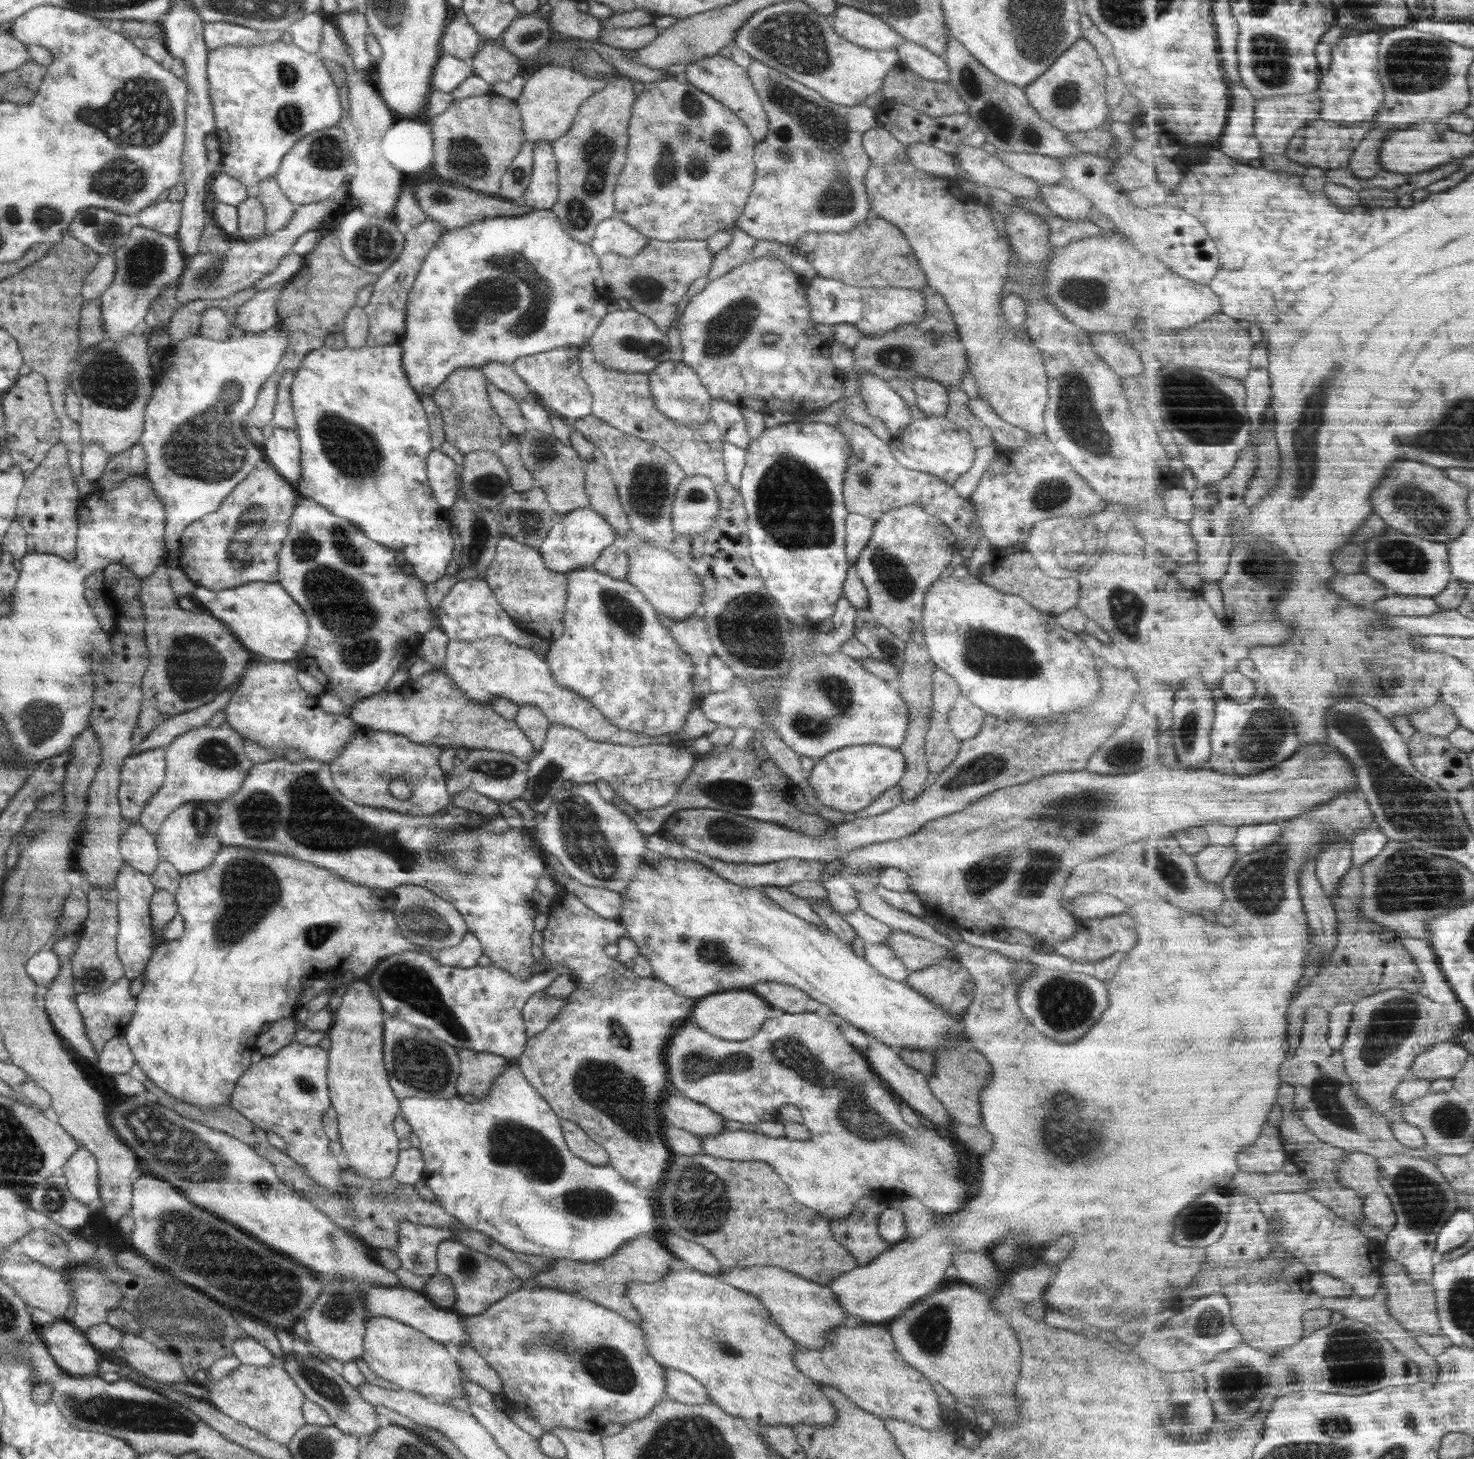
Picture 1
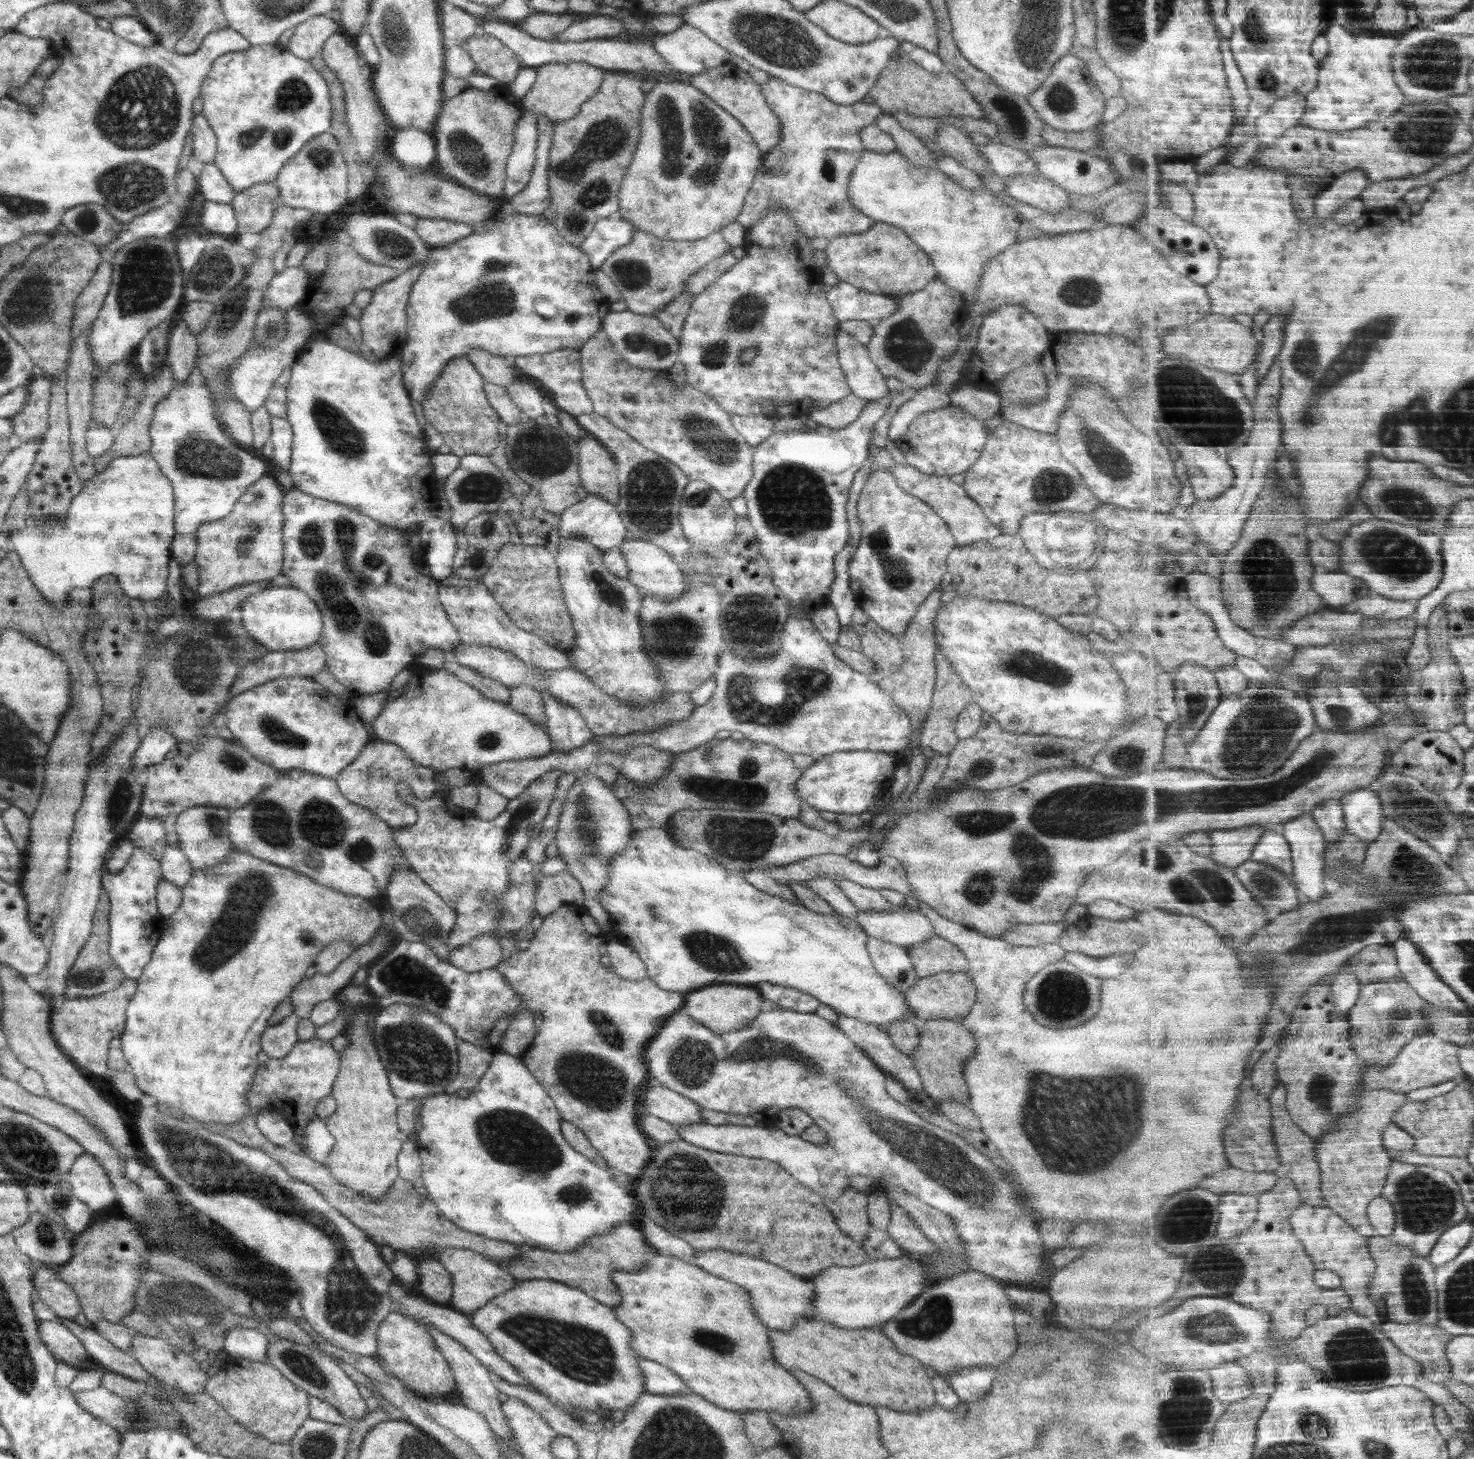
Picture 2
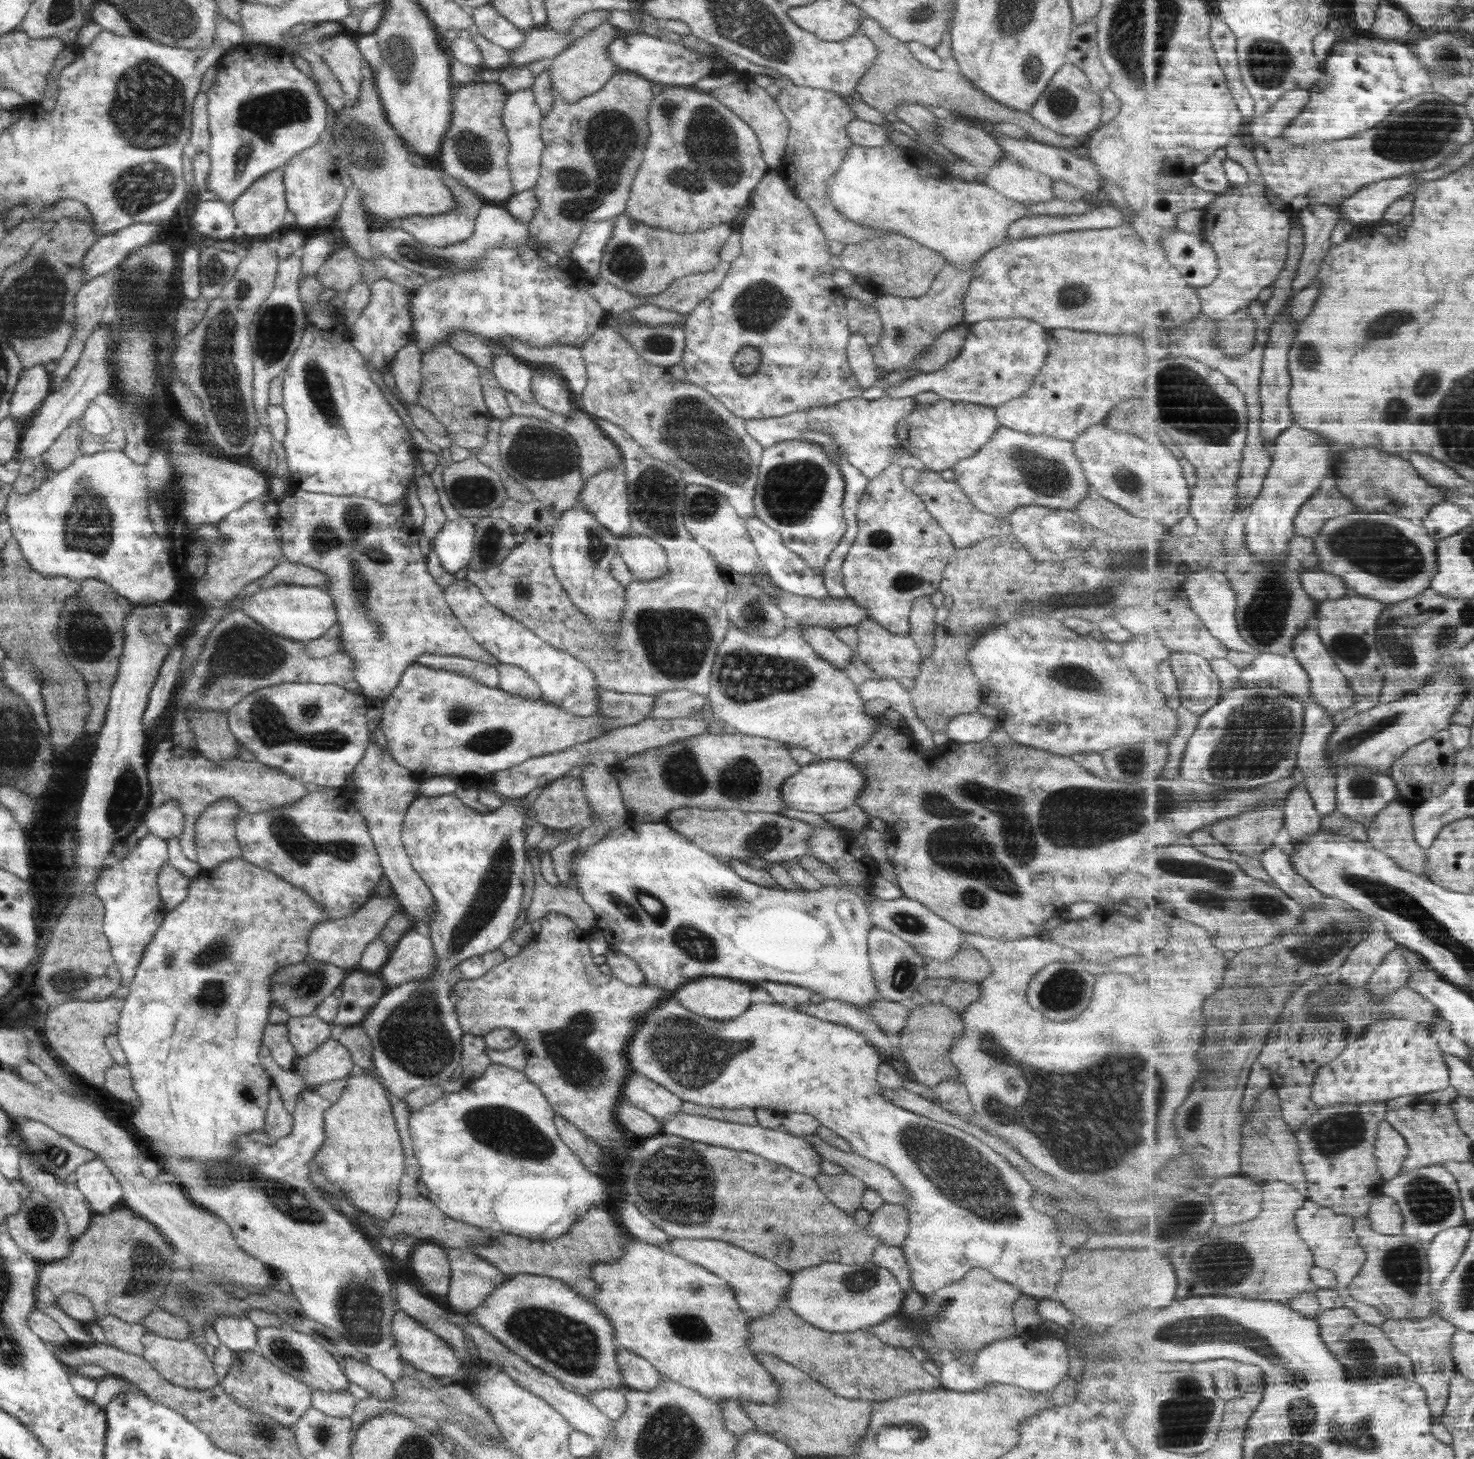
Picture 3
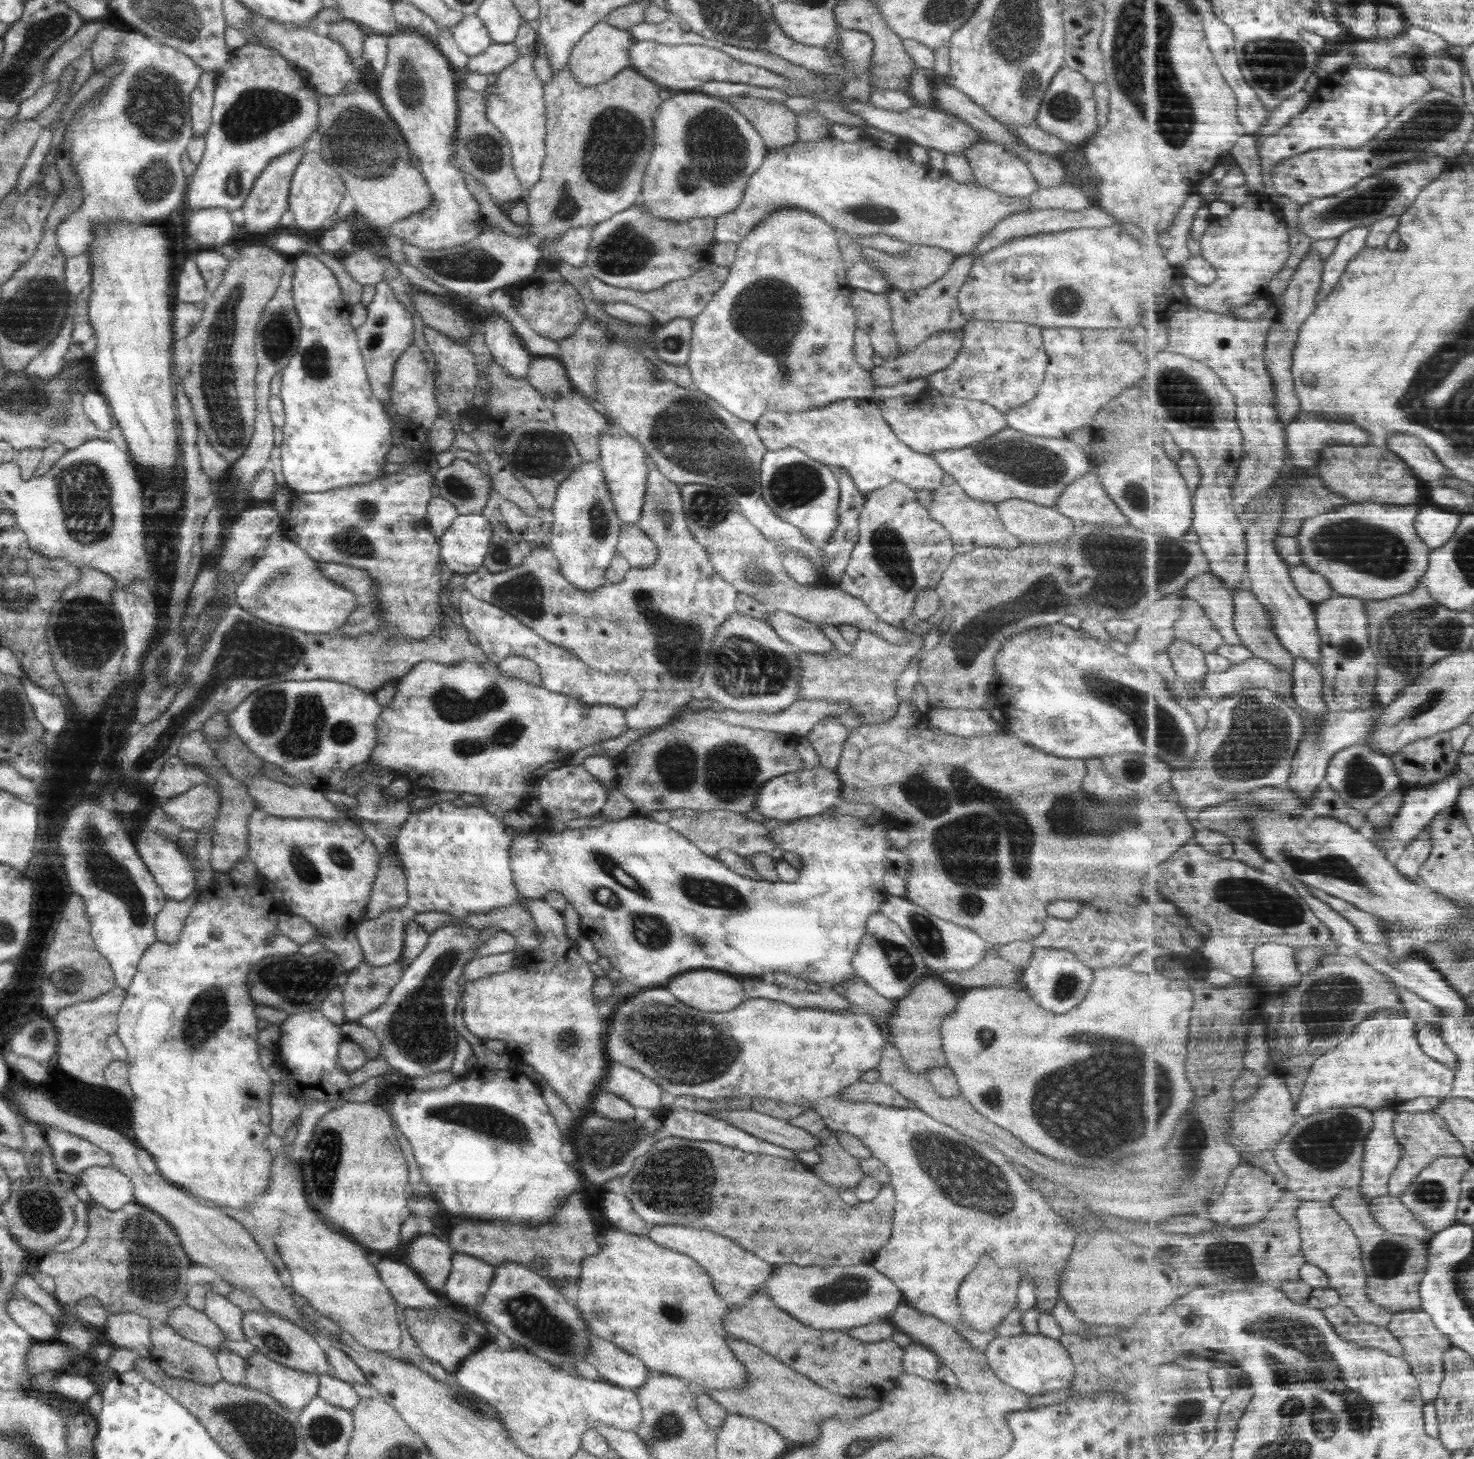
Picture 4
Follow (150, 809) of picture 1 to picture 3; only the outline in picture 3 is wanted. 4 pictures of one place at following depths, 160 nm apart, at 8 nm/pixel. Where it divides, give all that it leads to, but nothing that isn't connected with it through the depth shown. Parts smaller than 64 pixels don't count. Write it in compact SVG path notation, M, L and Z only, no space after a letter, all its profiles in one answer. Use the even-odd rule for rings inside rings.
M176 746L156 750L149 757L146 767L151 790L149 809L160 808L166 801L179 804L178 808L184 814L184 824L182 834L178 838L183 853L192 862L197 862L196 821L204 812L204 808L213 802L228 797L239 804L240 810L255 814L290 807L309 793L302 781L258 760L244 761L237 757L223 762L212 762L198 750L189 751Z

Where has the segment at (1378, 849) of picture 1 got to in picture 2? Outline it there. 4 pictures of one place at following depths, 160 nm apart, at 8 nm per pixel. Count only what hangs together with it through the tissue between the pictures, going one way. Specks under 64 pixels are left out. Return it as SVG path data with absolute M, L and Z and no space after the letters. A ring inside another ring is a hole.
M1366 787L1349 792L1341 801L1345 808L1349 830L1360 835L1362 840L1365 840L1370 846L1379 837L1384 828L1383 823L1386 821L1384 816L1386 810L1383 808L1382 797L1372 787Z

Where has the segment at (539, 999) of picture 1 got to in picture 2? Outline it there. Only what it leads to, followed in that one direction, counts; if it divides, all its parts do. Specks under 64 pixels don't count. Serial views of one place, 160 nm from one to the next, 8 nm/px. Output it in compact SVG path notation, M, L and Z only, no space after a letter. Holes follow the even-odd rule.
M529 1008L522 1009L512 1017L512 1022L502 1038L500 1049L508 1055L522 1056L535 1040L538 1029L534 1025L534 1014Z

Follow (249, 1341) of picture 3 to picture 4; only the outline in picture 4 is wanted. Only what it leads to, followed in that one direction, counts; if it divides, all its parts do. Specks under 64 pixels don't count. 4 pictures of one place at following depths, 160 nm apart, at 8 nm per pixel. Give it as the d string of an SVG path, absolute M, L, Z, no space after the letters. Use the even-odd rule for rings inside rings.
M207 1292L203 1311L225 1332L227 1340L245 1340L241 1323L243 1312L227 1298Z

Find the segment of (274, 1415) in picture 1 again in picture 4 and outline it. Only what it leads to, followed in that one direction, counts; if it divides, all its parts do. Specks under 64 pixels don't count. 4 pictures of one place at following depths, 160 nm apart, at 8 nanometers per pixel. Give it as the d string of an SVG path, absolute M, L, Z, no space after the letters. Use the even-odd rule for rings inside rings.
M254 1350L251 1357L244 1360L245 1382L242 1385L269 1394L290 1412L302 1412L303 1408L317 1395L319 1380L313 1374L294 1370L256 1350Z

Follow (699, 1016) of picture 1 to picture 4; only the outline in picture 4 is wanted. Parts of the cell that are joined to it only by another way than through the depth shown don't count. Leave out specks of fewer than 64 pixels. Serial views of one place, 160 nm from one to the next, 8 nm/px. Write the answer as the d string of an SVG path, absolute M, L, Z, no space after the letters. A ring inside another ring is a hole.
M712 970L684 971L673 976L664 988L702 1012L730 1012L747 999L741 982Z

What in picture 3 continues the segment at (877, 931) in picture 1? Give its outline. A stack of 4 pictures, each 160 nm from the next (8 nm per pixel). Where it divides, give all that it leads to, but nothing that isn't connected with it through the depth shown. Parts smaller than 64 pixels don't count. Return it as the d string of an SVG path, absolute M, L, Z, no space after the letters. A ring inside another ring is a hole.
M904 896L896 900L884 900L876 897L868 903L868 910L874 926L893 932L926 959L940 962L950 960L966 943L963 931L944 920L944 917L934 914L917 900L910 900Z

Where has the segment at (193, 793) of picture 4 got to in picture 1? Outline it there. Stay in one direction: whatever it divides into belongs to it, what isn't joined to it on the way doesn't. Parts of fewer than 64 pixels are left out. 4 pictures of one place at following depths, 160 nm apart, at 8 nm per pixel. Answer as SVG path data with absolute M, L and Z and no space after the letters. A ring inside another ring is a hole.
M139 822L131 824L120 837L119 847L125 862L148 876L162 859L154 836Z

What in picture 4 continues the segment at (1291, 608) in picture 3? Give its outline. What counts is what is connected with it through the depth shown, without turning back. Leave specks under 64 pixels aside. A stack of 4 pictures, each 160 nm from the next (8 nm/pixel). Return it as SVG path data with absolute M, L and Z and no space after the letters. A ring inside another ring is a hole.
M1248 579L1247 582L1247 586L1238 588L1233 594L1236 604L1235 629L1242 637L1243 645L1250 648L1256 657L1294 673L1297 656L1282 644L1266 607L1250 589Z

